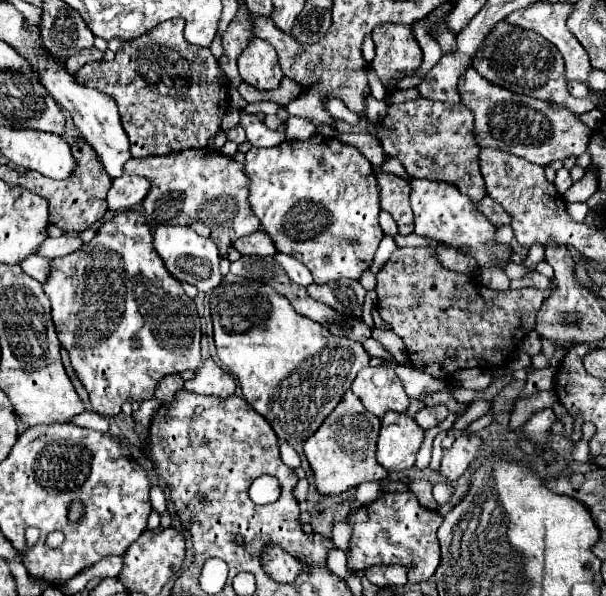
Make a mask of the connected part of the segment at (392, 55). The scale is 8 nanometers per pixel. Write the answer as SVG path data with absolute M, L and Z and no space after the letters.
M383 23L373 29L375 59L371 67L381 77L387 91L397 89L393 83L395 73L413 73L423 59L423 51L413 35L411 25Z

